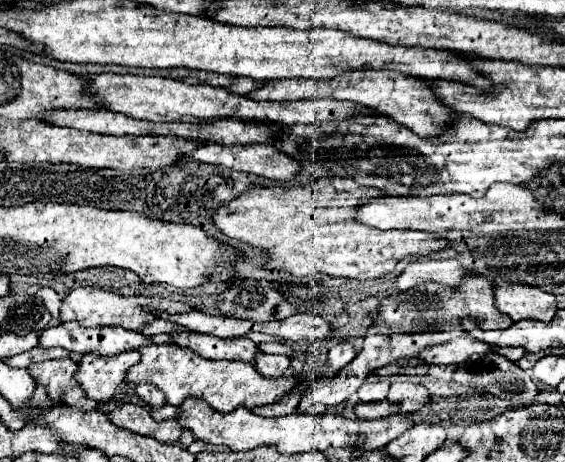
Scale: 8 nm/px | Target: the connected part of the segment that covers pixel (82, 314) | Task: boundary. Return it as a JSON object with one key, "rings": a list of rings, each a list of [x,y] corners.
{"rings":[[[75,288],[63,298],[61,320],[63,322],[77,320],[77,322],[83,322],[83,326],[123,326],[125,330],[139,330],[141,324],[157,318],[153,312],[145,312],[143,306],[149,306],[151,310],[163,310],[163,312],[185,312],[191,308],[185,302],[175,302],[175,300],[165,300],[165,298],[121,296],[121,294],[105,292],[99,288]]]}

